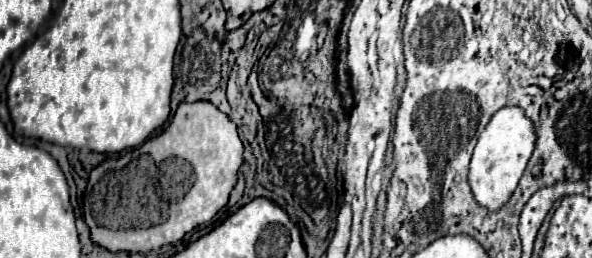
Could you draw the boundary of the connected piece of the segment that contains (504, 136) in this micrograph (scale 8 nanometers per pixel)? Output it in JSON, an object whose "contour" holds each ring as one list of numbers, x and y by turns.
{"contour":[[517,105,503,107,491,117,487,127,479,135,479,141,471,157,471,171,469,171,469,185,479,205,497,211,509,201,527,167,527,161,533,155,535,141,537,135,535,135,533,121,525,115,525,111,521,111,521,107]]}

